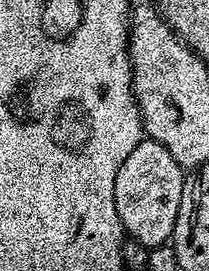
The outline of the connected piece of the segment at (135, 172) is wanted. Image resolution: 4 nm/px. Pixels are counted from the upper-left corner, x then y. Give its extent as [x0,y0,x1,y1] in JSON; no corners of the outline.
[115,138,186,249]

